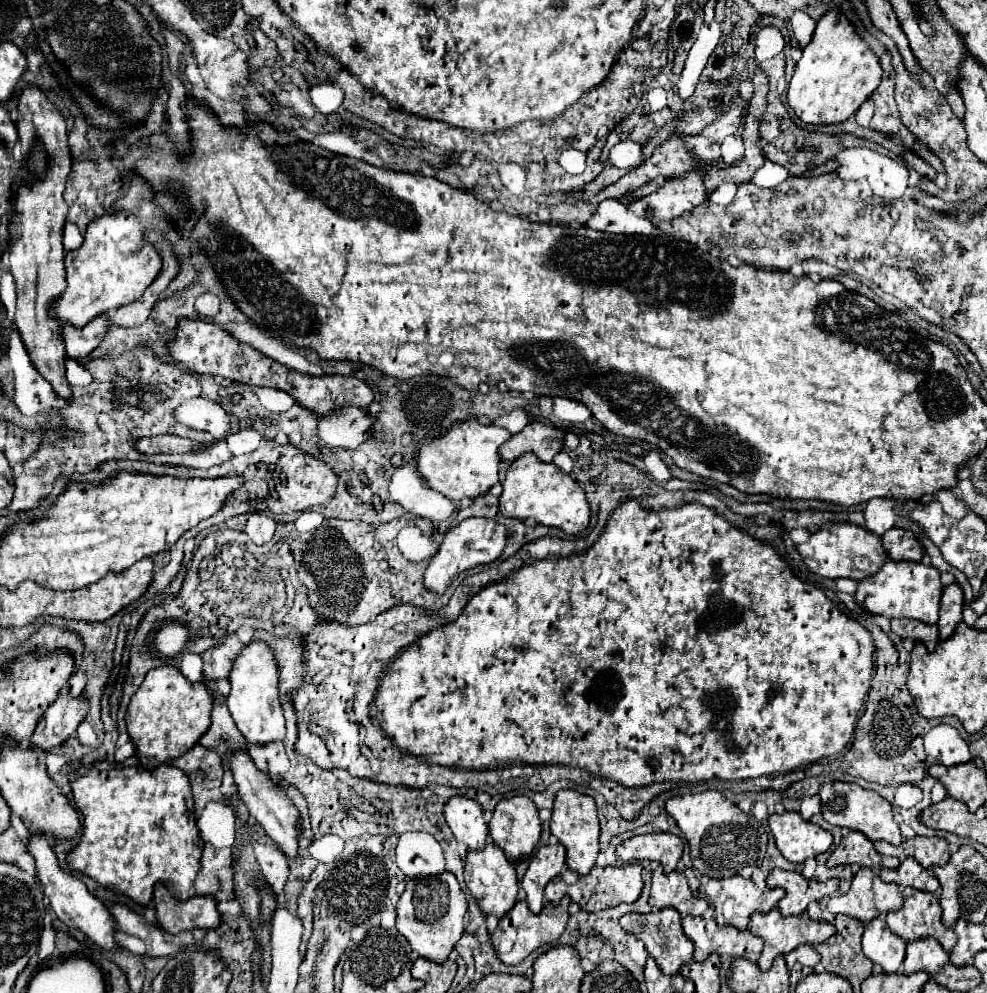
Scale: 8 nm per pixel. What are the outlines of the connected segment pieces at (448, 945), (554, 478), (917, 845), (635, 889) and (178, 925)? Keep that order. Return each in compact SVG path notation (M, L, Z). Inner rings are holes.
M450 872L440 874L440 878L420 878L406 882L404 892L400 894L396 912L396 928L410 942L412 950L422 958L428 958L436 964L448 960L450 952L456 948L458 940L464 934L464 914L468 910L466 896L462 894L456 876Z
M522 454L522 458L516 458L508 466L502 488L504 490L500 494L500 512L504 516L520 520L534 518L538 524L562 528L566 530L566 534L578 534L590 522L588 500L580 484L552 462L542 462L534 458L534 454Z
M914 836L912 840L904 840L900 846L892 846L888 842L874 842L874 848L882 856L896 856L900 860L914 858L922 868L942 866L950 860L948 842L938 836Z
M632 864L626 868L592 868L590 874L578 876L568 884L568 896L582 910L600 912L622 902L634 902L642 892L642 866Z
M164 884L154 886L154 904L156 904L156 920L158 924L170 932L192 932L196 928L218 928L222 916L216 908L216 900L210 896L194 896L186 902L174 900Z

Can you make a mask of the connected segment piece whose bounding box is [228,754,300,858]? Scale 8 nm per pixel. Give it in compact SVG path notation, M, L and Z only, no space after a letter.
M230 754L228 768L234 774L238 794L244 800L250 816L254 816L260 822L260 826L266 830L266 834L280 846L280 850L288 858L296 858L298 856L298 836L300 836L300 812L296 810L292 800L284 794L284 790L280 786L276 786L270 778L266 778L266 774L262 774L254 766L254 762L250 762L250 758L246 758L246 754Z

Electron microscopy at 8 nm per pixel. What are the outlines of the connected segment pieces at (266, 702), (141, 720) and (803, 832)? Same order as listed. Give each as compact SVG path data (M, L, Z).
M250 642L236 658L232 670L230 670L230 684L232 692L226 698L226 704L230 708L230 714L250 744L266 744L284 740L286 728L284 728L284 716L282 706L278 700L278 670L272 650L264 642Z
M162 666L146 674L142 686L128 704L126 728L136 746L136 758L146 770L174 760L194 748L200 736L210 728L212 694L204 682L190 682L176 666Z
M798 812L772 814L768 818L768 828L774 834L776 848L788 862L794 864L824 854L832 846L832 834L812 822L802 820Z

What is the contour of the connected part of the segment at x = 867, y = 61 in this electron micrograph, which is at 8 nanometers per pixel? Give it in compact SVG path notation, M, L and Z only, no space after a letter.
M830 10L816 22L812 40L802 50L802 58L796 64L794 76L788 86L788 106L798 114L802 122L808 122L808 124L844 122L876 90L876 86L880 84L880 78L882 78L882 66L878 62L878 56L870 50L868 42L858 34L856 26L840 10Z

